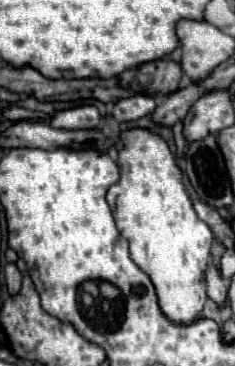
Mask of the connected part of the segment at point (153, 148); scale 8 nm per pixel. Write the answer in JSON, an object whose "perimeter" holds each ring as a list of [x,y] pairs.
{"perimeter":[[[130,128],[120,132],[120,142],[120,180],[110,186],[106,200],[120,234],[130,242],[132,260],[150,276],[166,318],[190,324],[206,302],[204,272],[212,230],[198,218],[182,182],[182,168],[162,136],[148,128]]]}

